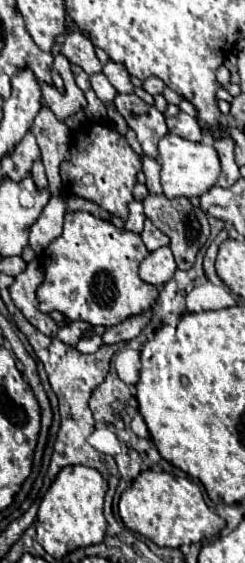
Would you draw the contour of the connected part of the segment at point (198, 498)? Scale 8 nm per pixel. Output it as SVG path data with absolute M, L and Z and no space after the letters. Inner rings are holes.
M141 471L133 485L123 493L118 504L125 527L141 533L159 547L191 545L215 537L225 529L225 521L203 501L201 489L189 477L175 477L165 471Z

